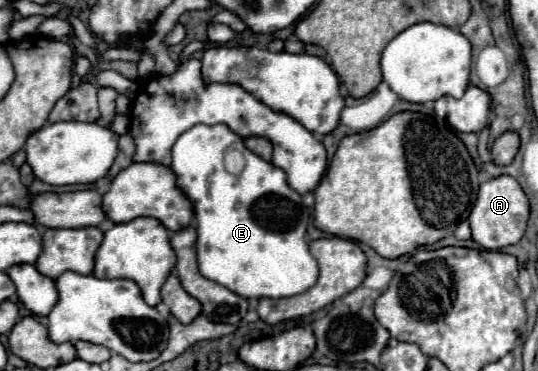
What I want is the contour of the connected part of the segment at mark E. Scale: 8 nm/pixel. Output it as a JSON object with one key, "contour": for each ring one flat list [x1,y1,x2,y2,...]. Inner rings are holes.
{"contour":[[197,124,183,132,173,144,173,164,171,170,177,180,177,188,189,198,195,222,197,222,197,264,199,272,229,288,243,298,285,298,305,292,315,284,319,270,317,260,311,256,305,232,307,232,307,208,301,202,299,192,291,190,285,172,271,162,249,152,239,136,231,132,225,124,205,126],[227,150,241,150,247,156,247,164,239,176,229,174,223,166,223,156]]}

